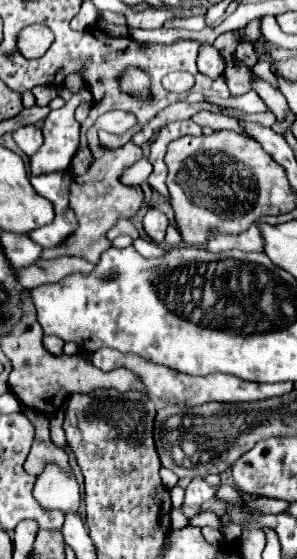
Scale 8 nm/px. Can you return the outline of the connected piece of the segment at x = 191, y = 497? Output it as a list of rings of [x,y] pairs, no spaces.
[[[194,478],[190,482],[190,486],[186,488],[186,498],[184,498],[184,504],[196,504],[200,506],[202,502],[214,498],[218,486],[210,486],[204,478]]]

